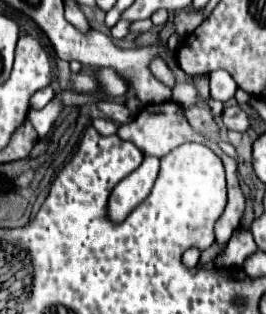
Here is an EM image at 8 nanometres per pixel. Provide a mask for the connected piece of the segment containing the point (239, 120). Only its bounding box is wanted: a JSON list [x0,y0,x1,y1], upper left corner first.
[221,105,249,131]

